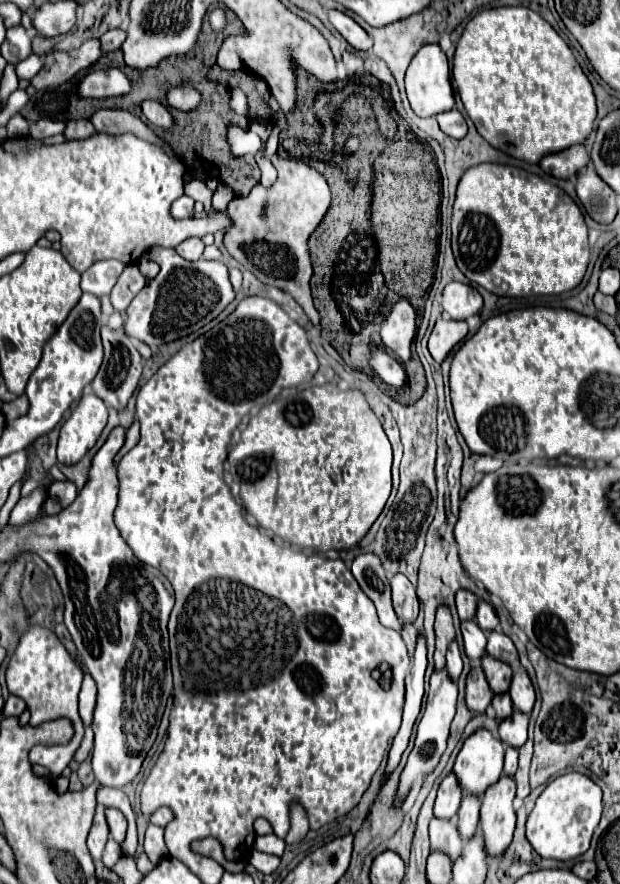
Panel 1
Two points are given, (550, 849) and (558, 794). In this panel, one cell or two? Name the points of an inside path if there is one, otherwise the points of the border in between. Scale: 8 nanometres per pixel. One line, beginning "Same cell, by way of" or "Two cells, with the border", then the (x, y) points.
Same cell, by way of (554, 822)

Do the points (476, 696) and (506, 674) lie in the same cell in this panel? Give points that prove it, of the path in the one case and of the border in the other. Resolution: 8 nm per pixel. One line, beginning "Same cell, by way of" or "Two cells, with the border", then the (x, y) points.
Two cells, with the border (480, 660), (487, 681), (489, 682), (490, 688), (493, 690), (493, 693), (496, 694)

